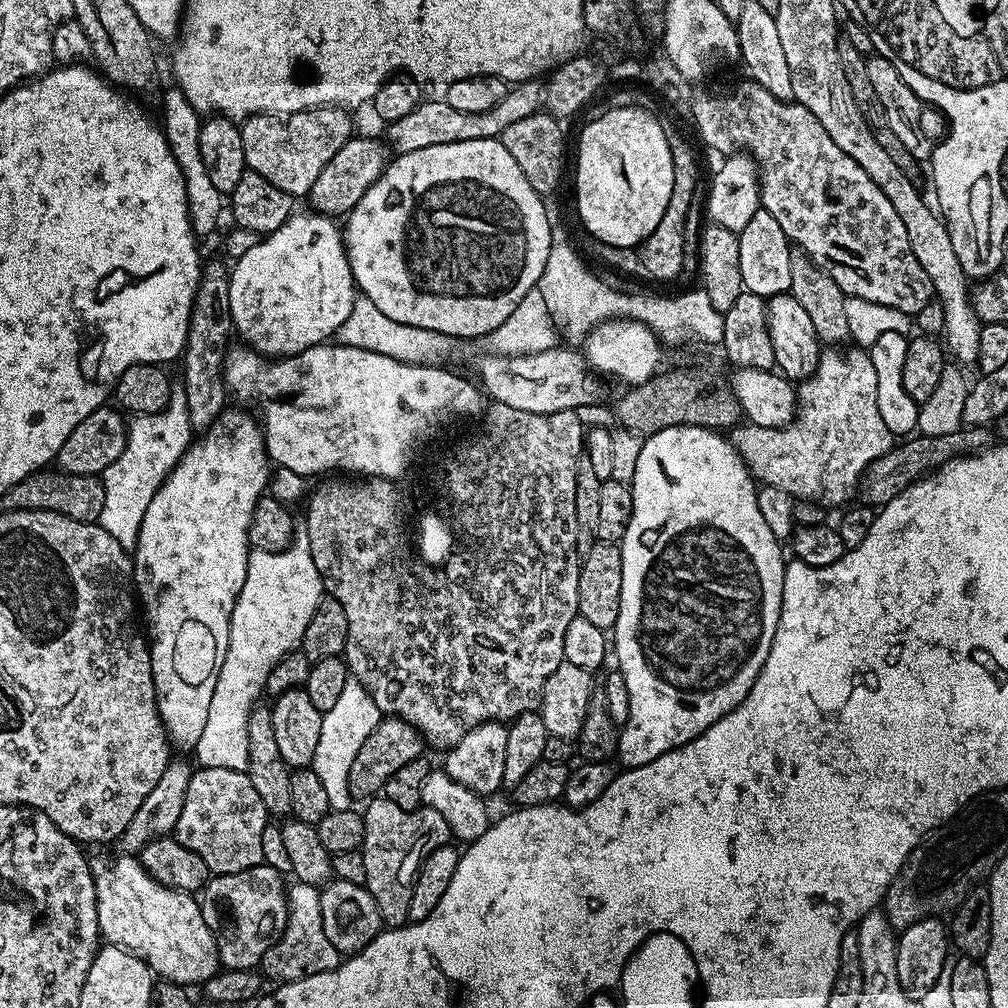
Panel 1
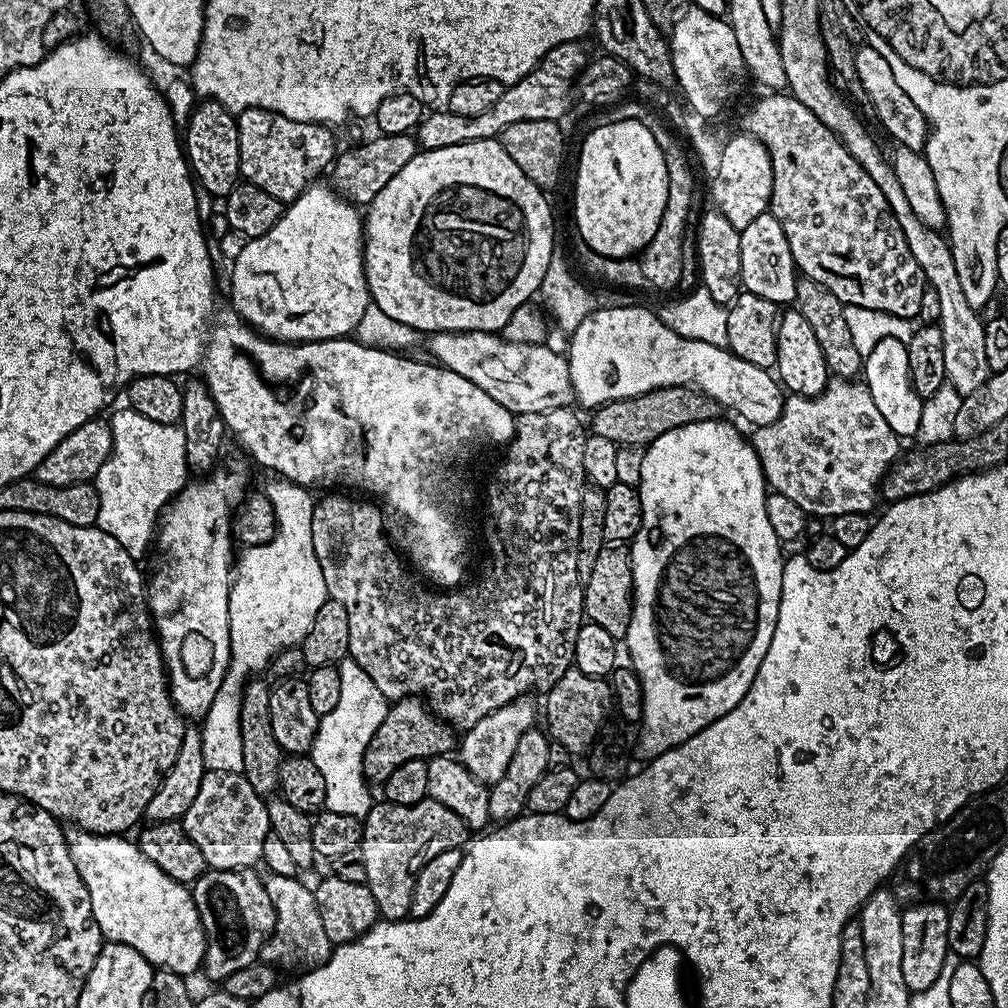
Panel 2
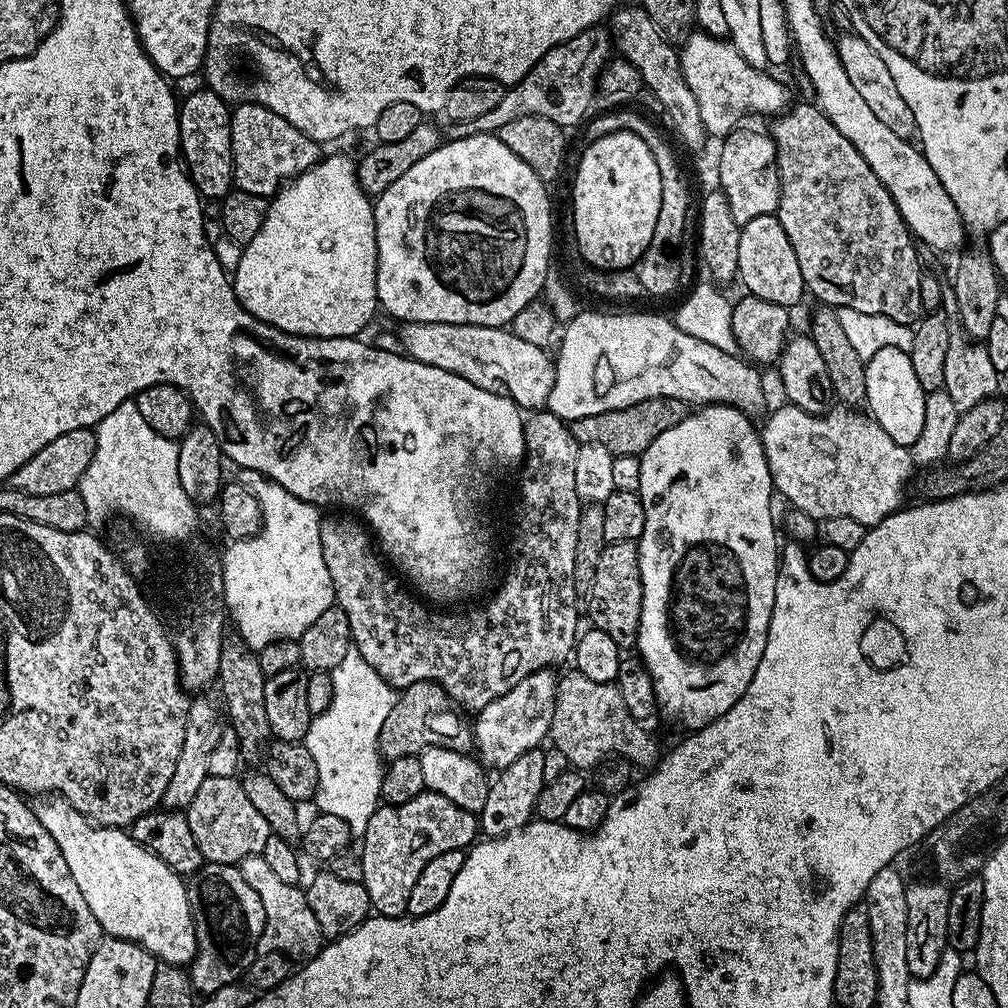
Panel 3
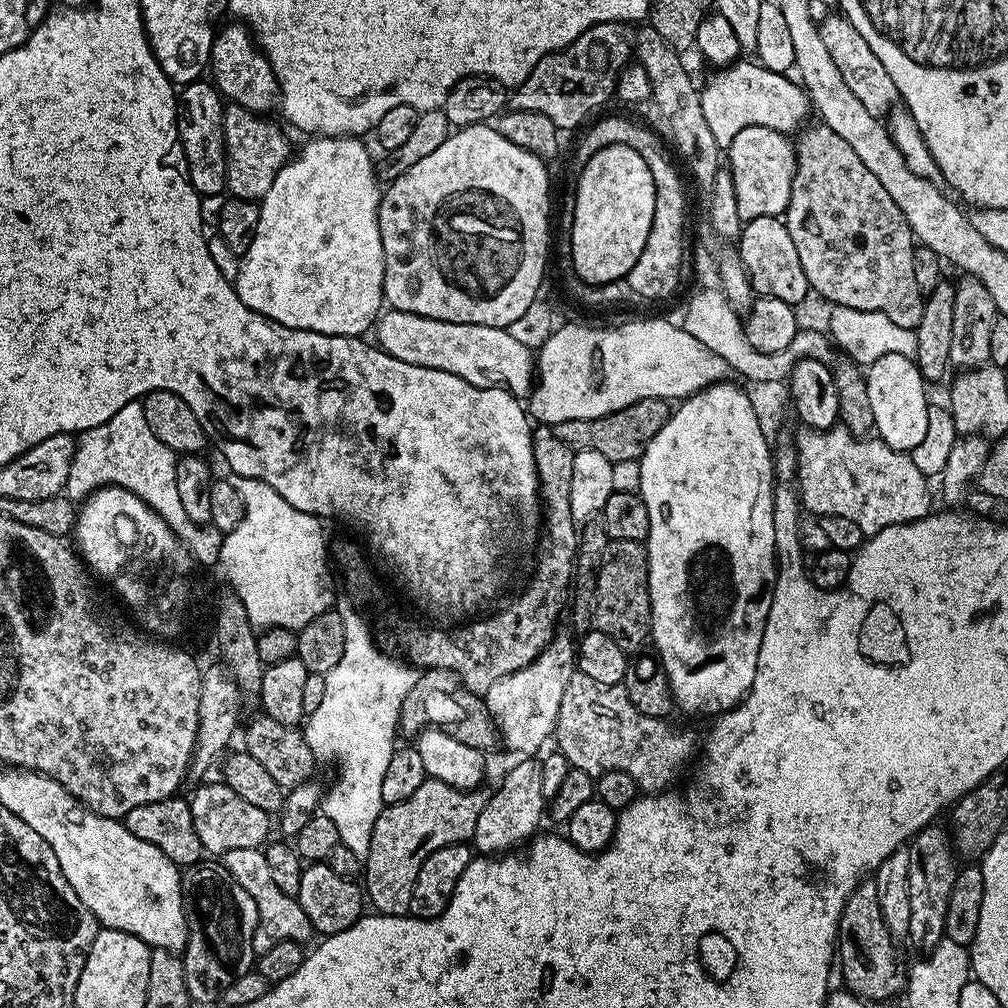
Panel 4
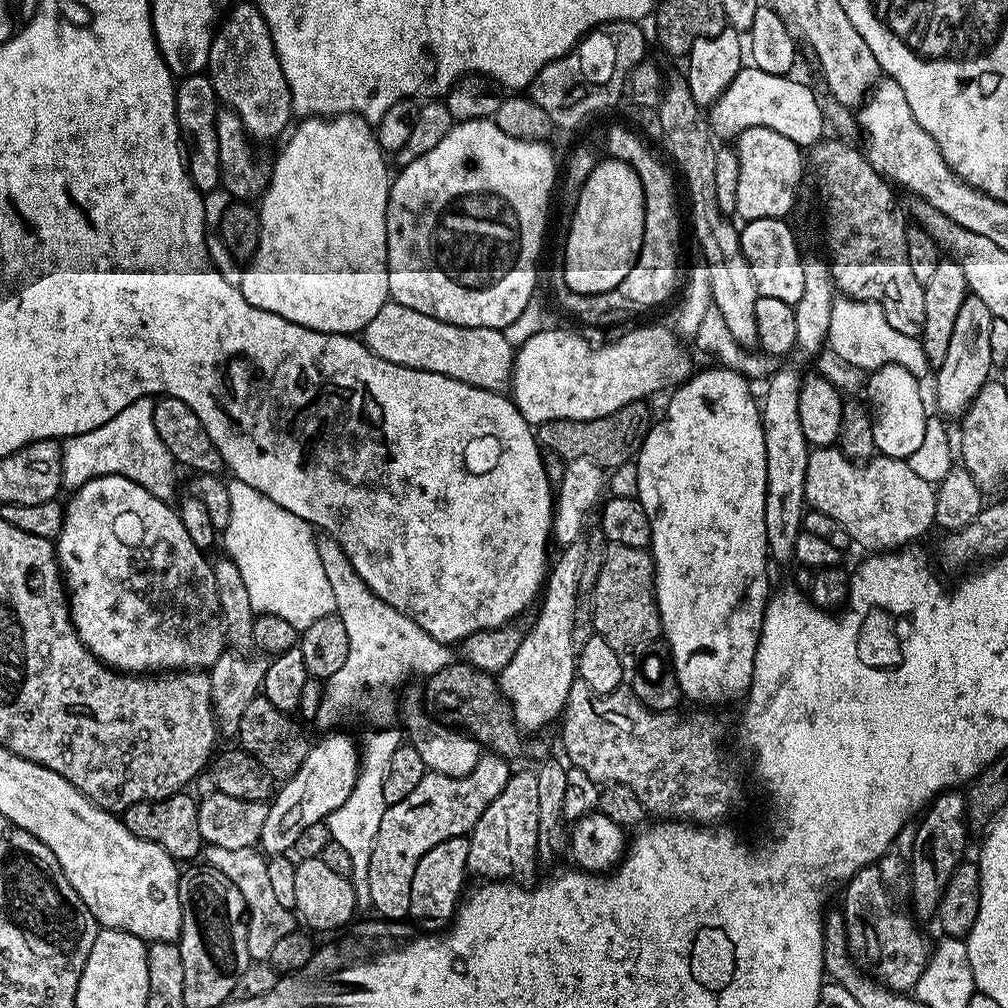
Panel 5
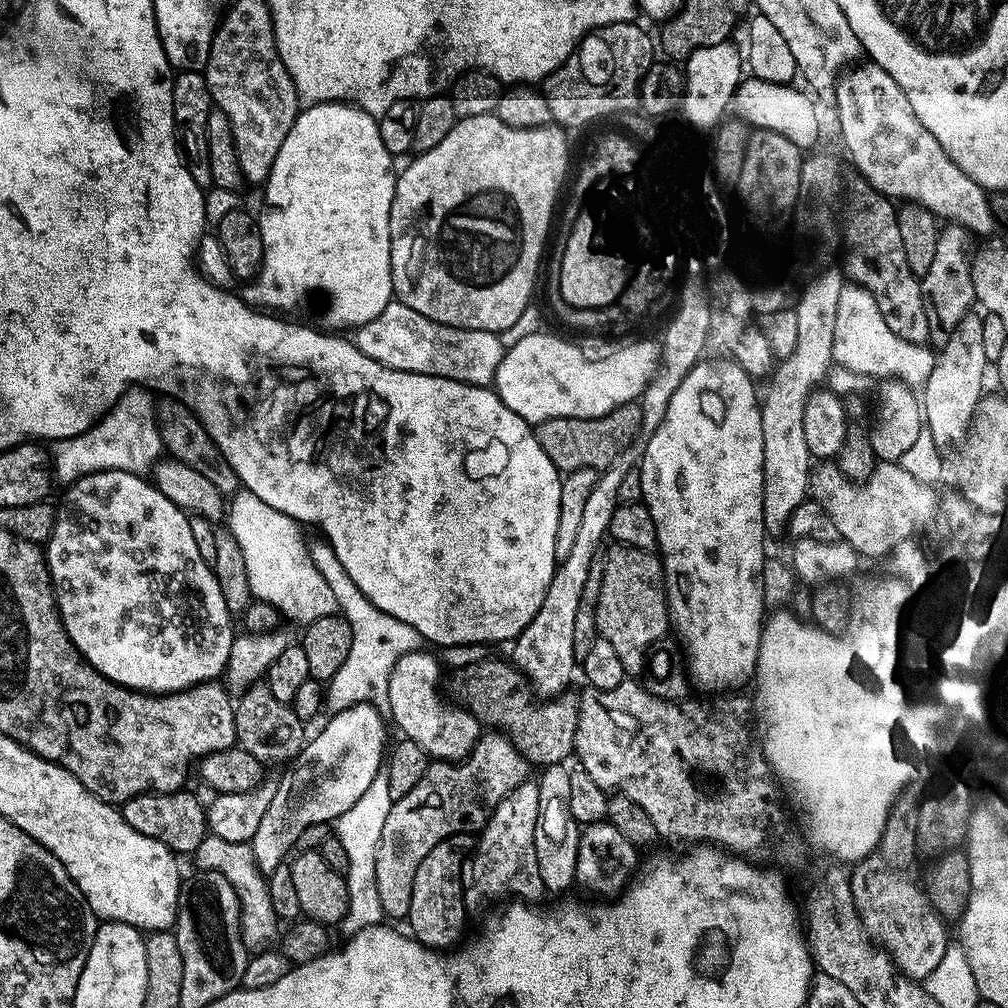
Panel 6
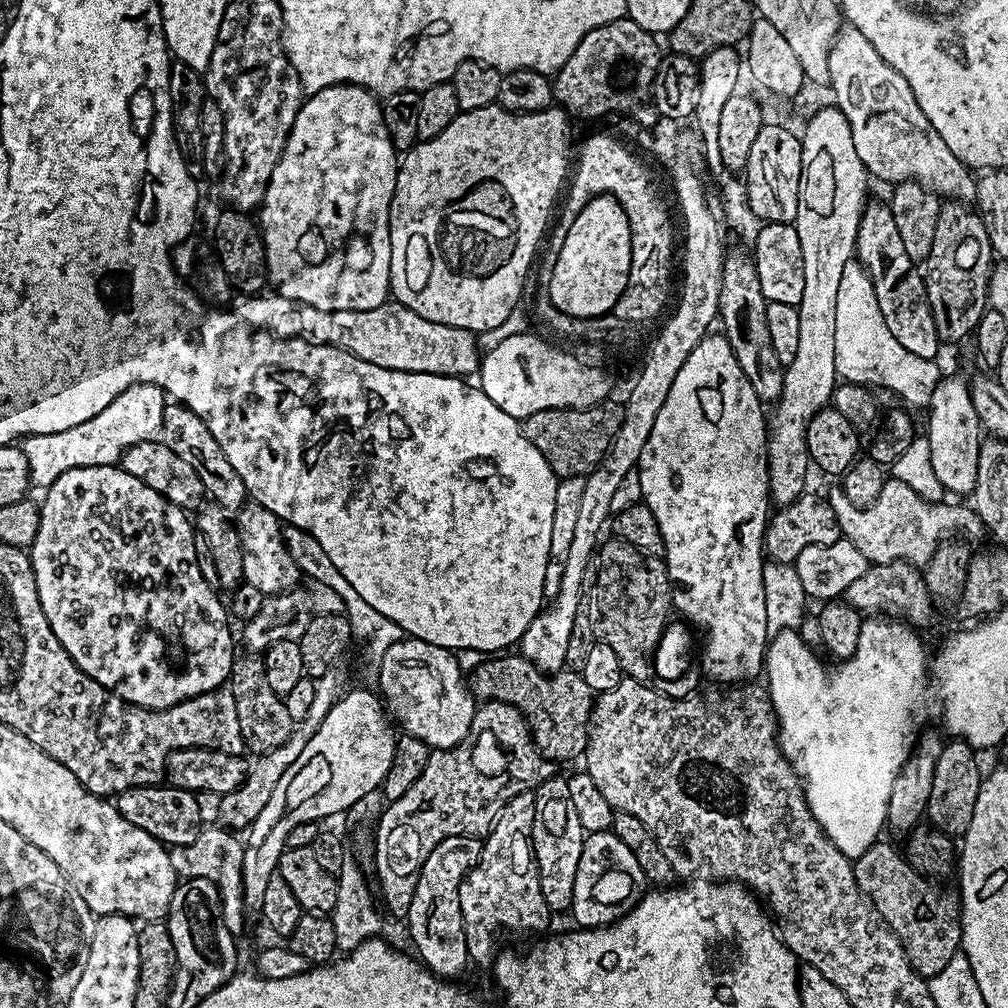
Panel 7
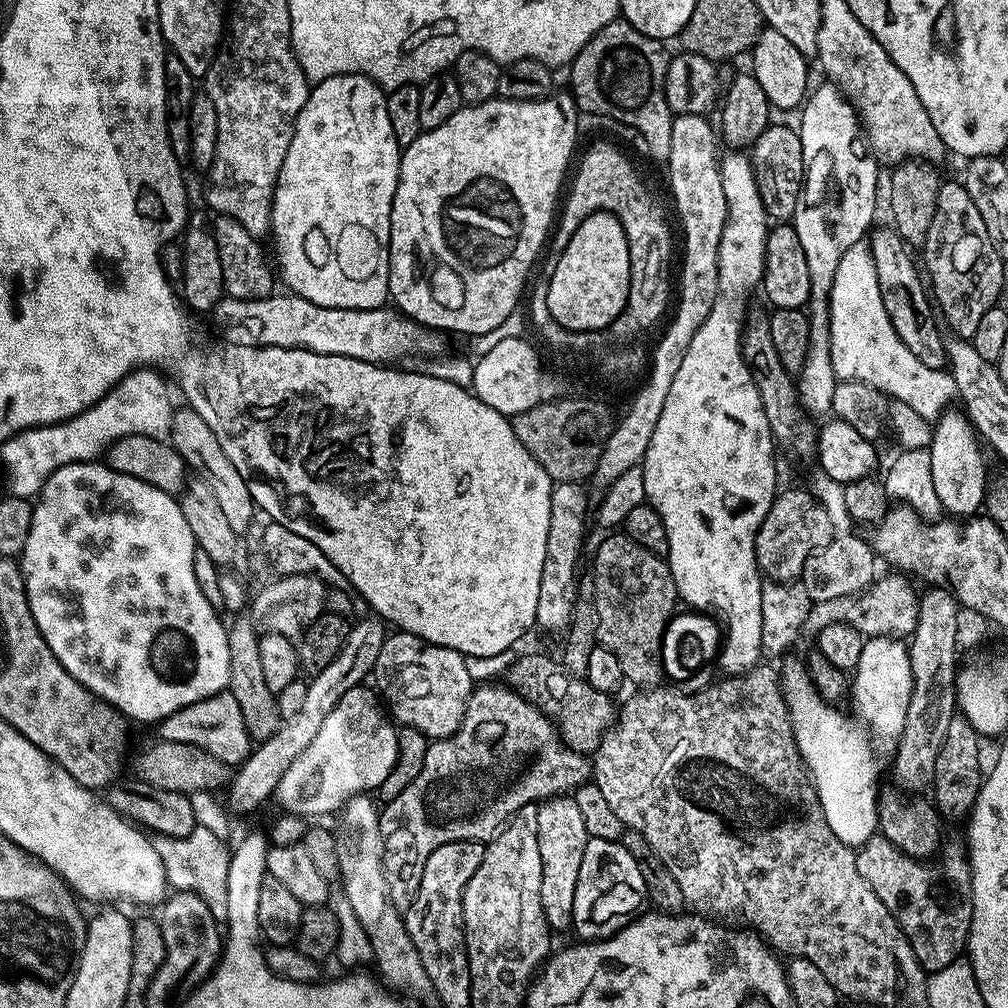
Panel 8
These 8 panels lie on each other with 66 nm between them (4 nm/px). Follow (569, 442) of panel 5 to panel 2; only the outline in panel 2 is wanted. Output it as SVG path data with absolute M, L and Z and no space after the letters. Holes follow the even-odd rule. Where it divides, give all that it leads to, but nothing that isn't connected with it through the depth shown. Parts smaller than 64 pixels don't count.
M670 386L650 390L646 394L638 394L634 398L615 400L603 404L591 413L591 435L598 438L610 438L610 442L624 446L647 446L662 434L670 430L678 430L678 426L686 426L703 420L714 420L721 415L722 409L715 400L703 396L694 388Z

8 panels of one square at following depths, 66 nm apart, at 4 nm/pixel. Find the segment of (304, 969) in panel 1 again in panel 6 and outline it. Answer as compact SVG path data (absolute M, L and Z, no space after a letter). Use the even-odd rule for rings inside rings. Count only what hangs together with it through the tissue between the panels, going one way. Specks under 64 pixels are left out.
M214 835L205 836L194 853L201 869L222 874L226 882L234 888L234 894L240 903L240 937L244 940L244 946L249 953L263 952L268 944L277 939L278 921L274 914L274 906L270 903L270 890L265 873L261 872L258 862L254 858L254 850L251 843L226 842L226 838L218 838Z

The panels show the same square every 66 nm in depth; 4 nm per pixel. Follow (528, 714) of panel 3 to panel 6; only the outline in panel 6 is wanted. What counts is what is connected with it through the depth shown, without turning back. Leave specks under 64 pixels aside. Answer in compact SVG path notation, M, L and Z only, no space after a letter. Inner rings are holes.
M629 446L619 452L607 468L597 475L594 490L590 490L590 498L586 498L586 507L582 509L582 522L578 522L578 534L574 534L574 546L570 546L570 554L566 554L557 563L556 573L552 575L538 614L534 614L532 621L520 631L520 635L511 645L511 663L523 672L537 697L551 698L561 695L567 689L564 687L572 680L572 671L577 671L578 663L573 651L575 614L585 599L584 583L587 582L588 571L592 568L592 555L601 551L600 543L606 540L610 514L621 499L620 487L623 486L628 471L637 467L638 452L634 449L635 447Z

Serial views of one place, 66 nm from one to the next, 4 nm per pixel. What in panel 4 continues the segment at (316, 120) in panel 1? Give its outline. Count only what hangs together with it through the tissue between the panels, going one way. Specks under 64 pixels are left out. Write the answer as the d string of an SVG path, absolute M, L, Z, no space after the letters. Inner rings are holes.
M229 103L224 110L224 145L228 155L227 191L238 200L259 201L270 190L276 172L288 163L294 148L288 145L288 136L267 115L247 112L241 104Z

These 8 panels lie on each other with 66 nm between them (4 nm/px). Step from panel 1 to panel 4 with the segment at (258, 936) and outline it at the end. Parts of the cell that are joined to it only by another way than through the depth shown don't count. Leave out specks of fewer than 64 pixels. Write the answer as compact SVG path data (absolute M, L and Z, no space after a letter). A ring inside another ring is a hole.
M209 862L193 866L181 875L180 889L188 923L188 941L183 950L186 990L193 1005L212 1004L224 995L234 978L253 971L257 957L252 943L258 926L258 906L222 866Z

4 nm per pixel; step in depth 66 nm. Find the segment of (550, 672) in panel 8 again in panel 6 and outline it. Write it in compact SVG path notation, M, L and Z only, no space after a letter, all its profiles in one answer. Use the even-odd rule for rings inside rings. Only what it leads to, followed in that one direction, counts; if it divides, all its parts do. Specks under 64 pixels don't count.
M485 658L455 669L448 680L452 687L451 699L474 714L481 725L503 732L529 765L564 764L576 747L574 734L578 728L579 699L569 694L541 700L534 698L523 672L504 660Z

